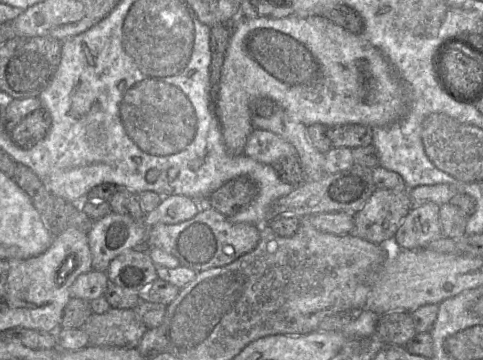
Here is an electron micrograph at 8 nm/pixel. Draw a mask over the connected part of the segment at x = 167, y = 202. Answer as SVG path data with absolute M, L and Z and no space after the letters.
M184 195L162 197L158 206L145 215L145 225L176 224L188 220L199 211L195 199Z

